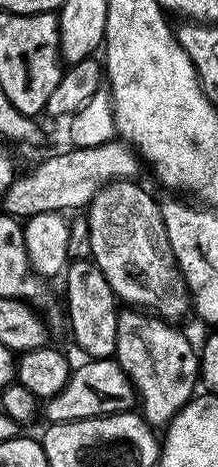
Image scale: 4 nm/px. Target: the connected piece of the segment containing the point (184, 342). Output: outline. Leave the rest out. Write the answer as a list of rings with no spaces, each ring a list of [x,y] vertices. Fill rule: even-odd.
[[[141,311],[119,314],[114,360],[119,362],[131,381],[141,416],[152,427],[165,427],[182,411],[184,405],[196,396],[195,381],[197,385],[201,377],[196,346],[194,349],[190,339],[175,328],[179,327]]]

